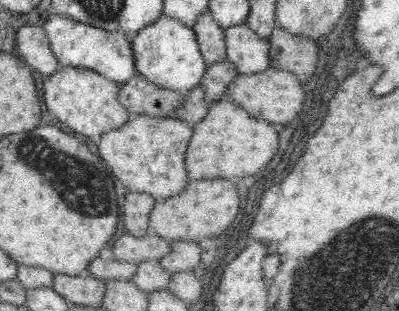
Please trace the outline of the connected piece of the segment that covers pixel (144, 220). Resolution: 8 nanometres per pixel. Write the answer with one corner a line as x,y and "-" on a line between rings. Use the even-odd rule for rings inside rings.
131,191
127,194
123,206
123,224
126,232
136,237
143,237
149,229
149,212
157,199
150,194
-
131,194
131,196
129,196

